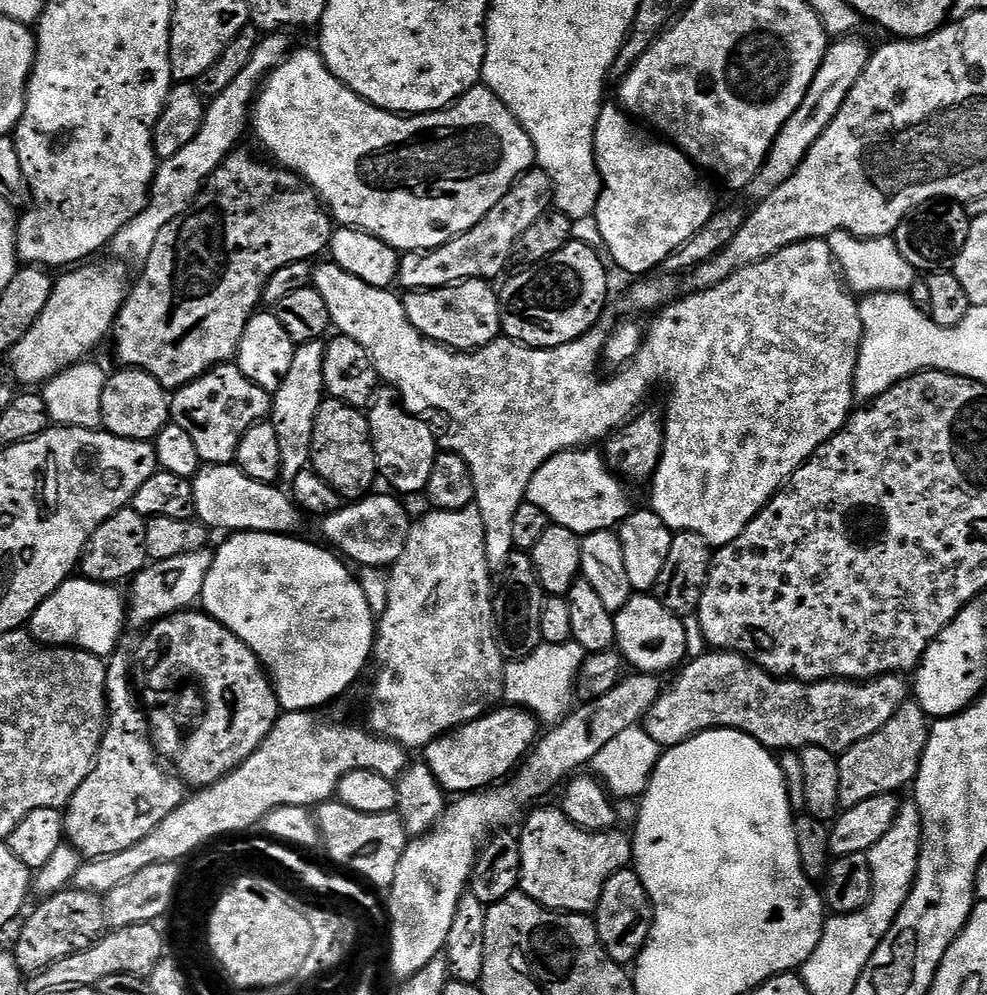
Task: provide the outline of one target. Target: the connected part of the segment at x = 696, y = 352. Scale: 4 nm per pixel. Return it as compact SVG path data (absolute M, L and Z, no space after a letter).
M809 238L807 240L800 240L796 244L791 244L786 246L782 250L778 250L772 256L767 256L765 260L758 261L757 264L751 264L745 268L737 268L734 274L730 274L725 281L718 282L713 288L703 289L701 292L689 292L682 295L681 300L676 300L673 304L668 304L656 317L652 320L652 325L647 326L646 331L643 333L643 340L640 344L637 354L631 361L621 367L619 370L613 371L613 376L609 380L599 380L596 377L596 363L601 363L602 351L604 348L605 333L600 330L593 330L588 332L585 336L579 336L574 342L569 344L563 344L557 348L530 348L527 344L518 344L515 340L509 340L507 338L498 338L494 342L490 342L485 348L478 348L471 352L458 352L450 348L445 348L442 344L436 344L433 340L427 340L427 338L413 326L410 321L406 318L406 310L404 309L403 299L398 295L395 296L395 291L386 288L375 288L370 286L366 282L362 282L362 278L354 278L354 274L346 274L346 270L342 270L336 264L331 262L325 262L325 264L315 265L312 268L312 279L310 281L311 287L318 290L318 294L322 294L322 302L326 302L326 310L330 310L330 318L332 319L331 327L335 329L339 335L349 336L354 338L354 342L358 342L358 346L362 346L362 350L366 350L366 354L370 354L370 358L374 362L376 367L376 375L385 385L394 386L397 393L405 401L408 400L421 400L428 408L433 408L436 412L441 412L446 419L452 420L452 425L448 428L448 437L443 437L442 444L445 449L454 454L458 454L466 462L466 466L470 466L470 474L474 478L474 486L476 487L476 498L474 501L474 508L480 511L480 520L484 525L482 525L482 531L484 537L486 538L486 562L488 563L489 569L499 570L504 567L504 564L508 560L508 556L512 551L514 551L512 546L512 535L514 534L514 513L518 511L518 506L525 503L526 493L530 482L534 478L534 474L537 470L545 464L551 456L556 456L559 452L570 452L574 448L583 448L585 446L595 445L595 440L597 442L603 441L605 438L612 435L629 416L633 415L634 409L641 403L640 399L651 390L655 384L665 384L668 387L668 409L665 407L663 409L662 415L664 418L664 449L660 455L660 464L656 468L656 472L652 475L650 481L650 487L652 487L652 504L650 504L651 511L658 514L658 518L662 518L662 522L666 522L666 526L672 529L673 533L677 532L693 532L698 534L698 538L702 538L709 544L713 549L723 548L724 545L734 542L734 538L738 538L738 534L742 534L742 530L751 520L755 518L757 514L761 512L763 508L767 506L772 501L773 496L777 492L781 491L785 487L787 481L792 479L794 473L799 470L802 465L811 457L815 456L816 452L819 450L823 444L825 444L835 432L840 431L844 427L846 421L848 421L850 413L854 408L854 393L852 391L852 379L854 378L854 370L856 369L856 359L860 353L860 339L864 331L862 330L862 318L860 317L860 305L858 303L857 297L853 295L851 291L846 287L837 267L836 261L832 258L832 251L828 249L828 241L824 238Z

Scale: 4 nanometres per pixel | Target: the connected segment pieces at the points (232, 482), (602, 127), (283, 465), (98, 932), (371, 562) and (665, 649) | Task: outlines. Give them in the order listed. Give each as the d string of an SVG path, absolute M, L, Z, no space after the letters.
M209 464L201 467L200 471L192 477L192 490L194 492L195 519L205 524L210 530L225 528L225 533L233 532L278 532L292 534L300 524L302 513L297 508L287 491L284 492L276 484L263 484L246 475L241 468L232 464Z
M608 102L600 109L594 134L598 180L604 183L600 188L600 197L594 200L598 230L601 231L603 247L608 248L613 262L632 276L640 276L651 268L659 269L664 259L678 250L686 238L698 234L698 230L710 222L714 211L713 205L708 205L708 188L700 184L701 173L696 165L675 144L659 139L648 140L643 130L619 103Z
M311 340L309 344L299 345L294 354L294 362L290 362L290 374L286 374L282 386L272 397L270 422L274 426L274 434L278 434L281 481L291 482L302 469L309 467L312 459L316 415L326 399L322 378L323 361L324 344L320 340Z
M72 886L41 899L39 903L29 914L24 929L16 936L14 955L24 974L35 974L58 962L58 958L70 958L70 954L89 948L100 939L106 928L104 902L95 892L83 892Z
M369 494L361 499L345 503L334 514L323 517L319 524L321 534L329 540L327 543L341 557L347 558L353 565L356 563L356 566L384 570L398 558L398 554L408 537L408 531L412 528L413 521L408 520L406 513L400 512L400 504L396 501L399 499L395 495L376 495Z
M634 594L620 611L615 613L615 617L615 647L631 667L632 664L636 667L633 669L637 673L665 674L664 672L668 671L671 673L685 663L689 655L685 621L675 612L666 610L666 606L662 606L662 602L658 602L655 595Z

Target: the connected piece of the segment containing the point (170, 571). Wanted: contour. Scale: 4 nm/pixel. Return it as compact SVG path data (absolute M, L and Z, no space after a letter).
M211 547L202 550L194 550L194 554L178 554L178 558L166 558L165 560L153 560L139 572L137 576L133 576L130 581L132 593L126 596L126 620L129 625L132 624L136 628L143 629L145 626L151 626L157 620L163 620L165 616L172 616L176 612L183 612L191 609L192 604L201 599L206 586L206 574L212 565L212 557L214 555Z

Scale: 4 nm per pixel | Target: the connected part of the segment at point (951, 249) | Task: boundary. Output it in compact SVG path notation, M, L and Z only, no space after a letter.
M929 200L927 204L919 204L913 212L908 212L898 222L894 239L902 258L916 268L917 273L927 274L939 272L951 265L956 255L962 250L962 242L966 242L969 217L965 205L955 200Z

